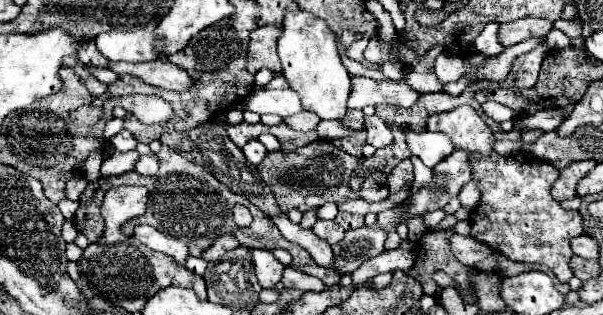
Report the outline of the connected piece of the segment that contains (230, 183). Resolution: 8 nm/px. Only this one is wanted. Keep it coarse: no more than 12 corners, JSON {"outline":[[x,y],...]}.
{"outline":[[208,122],[188,132],[166,132],[160,142],[208,168],[224,186],[244,194],[268,218],[282,210],[228,127]]}

